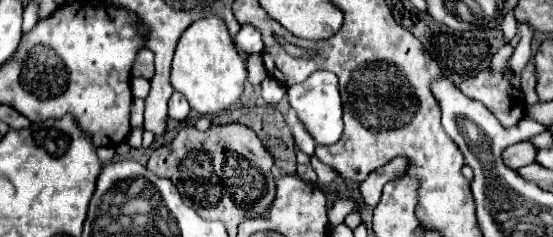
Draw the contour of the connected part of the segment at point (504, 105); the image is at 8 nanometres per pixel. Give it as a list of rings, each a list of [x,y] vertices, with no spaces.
[[[518,25],[518,33],[522,35],[520,43],[516,47],[514,55],[508,59],[504,71],[490,71],[489,68],[484,68],[478,75],[468,77],[468,79],[464,79],[458,85],[460,91],[466,97],[480,101],[500,121],[500,125],[504,125],[504,127],[512,127],[512,125],[516,125],[524,117],[524,97],[522,97],[522,91],[520,91],[520,71],[530,61],[530,41],[534,37],[534,31],[528,29],[526,25],[522,25],[522,27]]]

